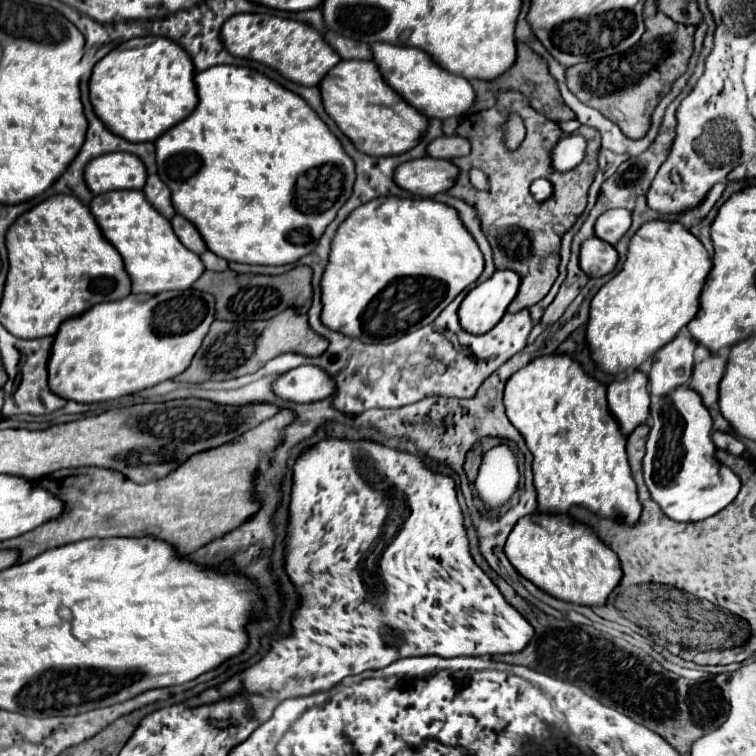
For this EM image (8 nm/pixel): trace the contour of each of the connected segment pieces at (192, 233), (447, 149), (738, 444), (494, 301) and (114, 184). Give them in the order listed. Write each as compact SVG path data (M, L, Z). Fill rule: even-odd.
M174 215L172 217L172 229L178 235L178 239L182 241L182 245L186 249L190 249L192 253L202 255L202 251L206 251L206 245L202 241L200 233L196 231L196 227L192 227L192 223L188 223L188 219L184 219L180 215Z
M442 135L426 147L426 155L434 157L434 159L454 159L454 157L462 157L468 153L470 153L468 139L462 139L458 135L454 135L454 137Z
M714 431L712 433L712 441L718 449L724 449L724 451L730 451L732 455L742 455L744 453L744 443L732 435L732 433L724 433L724 431Z
M496 271L488 281L470 289L458 309L462 329L474 335L490 331L506 313L518 291L518 283L520 279L514 271Z
M106 153L86 165L84 179L94 195L116 189L142 189L146 169L132 153Z

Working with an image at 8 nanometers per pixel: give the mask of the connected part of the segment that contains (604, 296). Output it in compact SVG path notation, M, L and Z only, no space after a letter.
M662 219L644 223L628 245L628 257L624 261L622 271L616 277L612 277L592 299L586 339L596 365L610 375L620 375L628 369L638 369L638 365L650 359L654 351L664 347L670 339L674 339L678 331L684 329L688 321L698 313L700 293L706 285L710 269L710 253L706 251L702 241L696 235L692 235L682 223Z

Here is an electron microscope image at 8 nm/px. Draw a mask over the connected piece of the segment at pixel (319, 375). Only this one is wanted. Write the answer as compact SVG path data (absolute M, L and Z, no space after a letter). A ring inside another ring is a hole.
M302 365L278 375L272 383L272 393L292 403L314 403L334 393L334 383L318 367Z

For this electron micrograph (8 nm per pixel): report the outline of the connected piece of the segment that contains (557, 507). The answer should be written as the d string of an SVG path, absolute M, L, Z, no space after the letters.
M566 353L536 357L508 379L504 405L534 455L540 513L568 513L572 505L582 505L624 523L638 519L642 507L626 455L626 435L608 411L606 385L588 377L574 357Z

